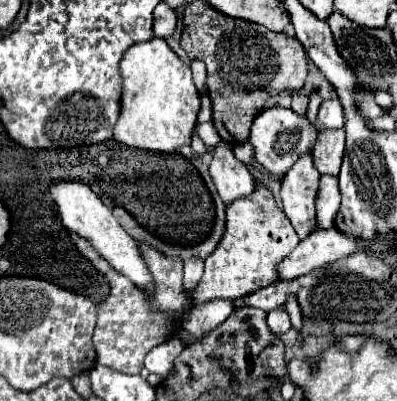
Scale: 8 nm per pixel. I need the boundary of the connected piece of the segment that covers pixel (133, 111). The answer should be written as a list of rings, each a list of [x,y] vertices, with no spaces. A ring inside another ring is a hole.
[[[152,38],[148,42],[140,42],[136,46],[130,46],[120,62],[120,74],[122,74],[122,110],[118,124],[114,128],[114,138],[130,148],[140,150],[152,150],[160,154],[168,154],[172,150],[178,150],[184,144],[192,142],[192,130],[196,126],[198,110],[200,110],[200,94],[192,82],[190,66],[186,66],[168,46],[162,38]]]

